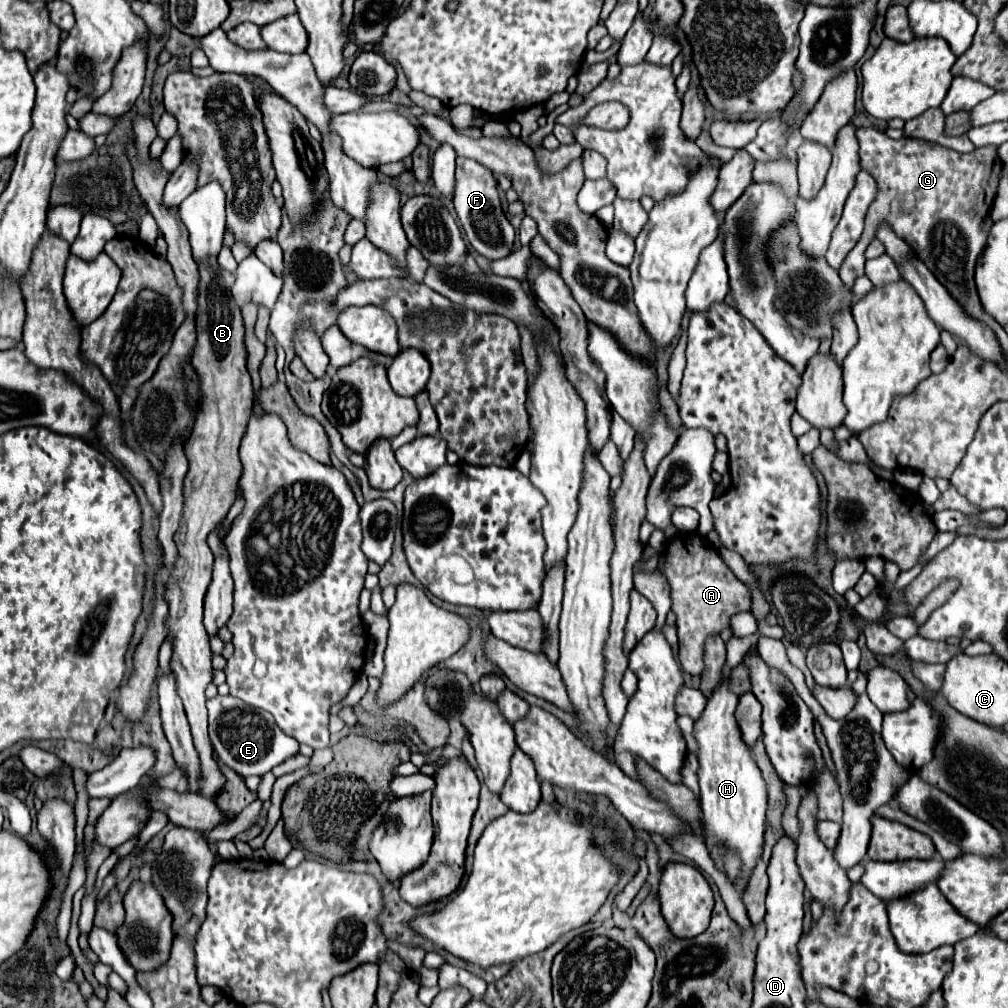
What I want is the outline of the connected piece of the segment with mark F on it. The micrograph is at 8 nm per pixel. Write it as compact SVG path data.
M456 158L456 192L454 192L454 208L460 218L460 224L474 246L478 254L482 254L488 260L500 260L512 254L514 246L514 228L506 220L500 198L498 198L498 188L496 188L496 178L494 174L478 164L472 158Z

